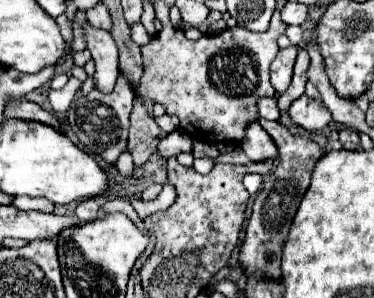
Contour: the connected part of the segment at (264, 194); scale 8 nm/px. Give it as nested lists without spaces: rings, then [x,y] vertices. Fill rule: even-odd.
[[[258,117],[258,123],[264,127],[264,131],[272,137],[272,141],[278,147],[278,165],[272,171],[272,179],[266,179],[262,189],[258,191],[258,197],[252,205],[252,215],[248,219],[246,227],[246,237],[240,247],[240,257],[238,265],[246,275],[264,275],[264,279],[270,281],[280,281],[280,257],[282,257],[282,247],[288,239],[288,229],[292,225],[292,219],[300,207],[300,201],[310,185],[310,173],[316,165],[316,161],[324,155],[318,143],[312,139],[292,135],[280,121],[266,121]]]

